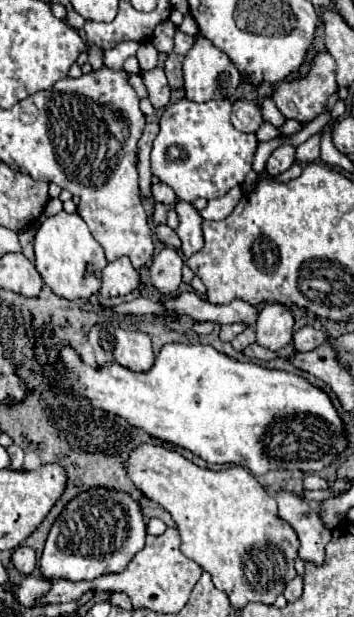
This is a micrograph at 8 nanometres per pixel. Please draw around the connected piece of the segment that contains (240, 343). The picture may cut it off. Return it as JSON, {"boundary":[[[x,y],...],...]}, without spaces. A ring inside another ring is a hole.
{"boundary":[[[248,326],[248,328],[246,328],[242,334],[238,334],[238,336],[232,340],[232,346],[234,346],[236,350],[244,350],[246,346],[254,344],[254,340],[256,340],[254,328],[252,328],[252,326]]]}

